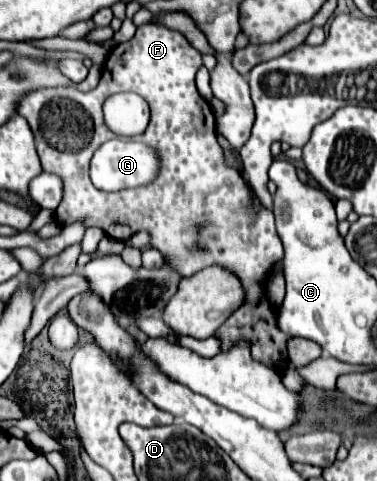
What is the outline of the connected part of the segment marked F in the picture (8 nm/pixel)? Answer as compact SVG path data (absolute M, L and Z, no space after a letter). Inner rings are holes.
M146 23L138 27L136 35L130 41L112 47L104 63L104 75L96 89L86 93L78 91L76 87L34 89L20 97L16 111L28 121L34 133L42 169L60 175L66 183L64 199L56 209L56 221L60 221L60 225L70 225L78 221L86 229L98 227L114 239L128 239L134 233L146 231L150 235L148 247L158 249L180 277L192 277L210 265L220 265L228 269L240 279L246 297L238 311L228 317L224 327L218 327L214 337L220 341L224 353L244 341L248 343L250 353L256 361L264 363L270 369L280 369L288 361L288 341L292 337L278 327L278 313L266 299L266 277L272 273L272 267L284 259L282 241L274 229L274 213L260 203L258 195L236 169L224 165L222 147L216 141L214 113L208 101L200 97L194 83L196 71L200 67L202 55L190 43L186 43L184 35L180 35L178 31L168 31L158 23ZM106 91L108 97L118 91L134 91L144 97L152 109L152 119L146 131L142 135L132 137L134 141L144 141L156 147L164 155L164 175L160 175L160 179L156 179L156 183L150 183L148 187L136 187L118 193L104 193L92 187L92 181L88 177L88 159L106 139L114 139L102 115L102 101L106 101Z

